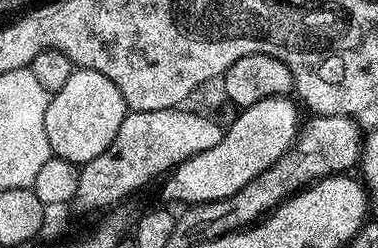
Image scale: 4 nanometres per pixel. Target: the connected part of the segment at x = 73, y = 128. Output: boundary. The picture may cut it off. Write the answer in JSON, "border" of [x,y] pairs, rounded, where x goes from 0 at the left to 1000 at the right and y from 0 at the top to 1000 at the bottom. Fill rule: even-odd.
{"border":[[[204,278],[183,327],[172,327],[172,343],[161,343],[161,359],[143,371],[124,407],[119,552],[130,552],[138,629],[201,665],[246,649],[246,633],[288,601],[336,452],[336,415],[320,391],[320,359],[310,359],[288,310],[267,310],[267,294],[254,286]]]}

